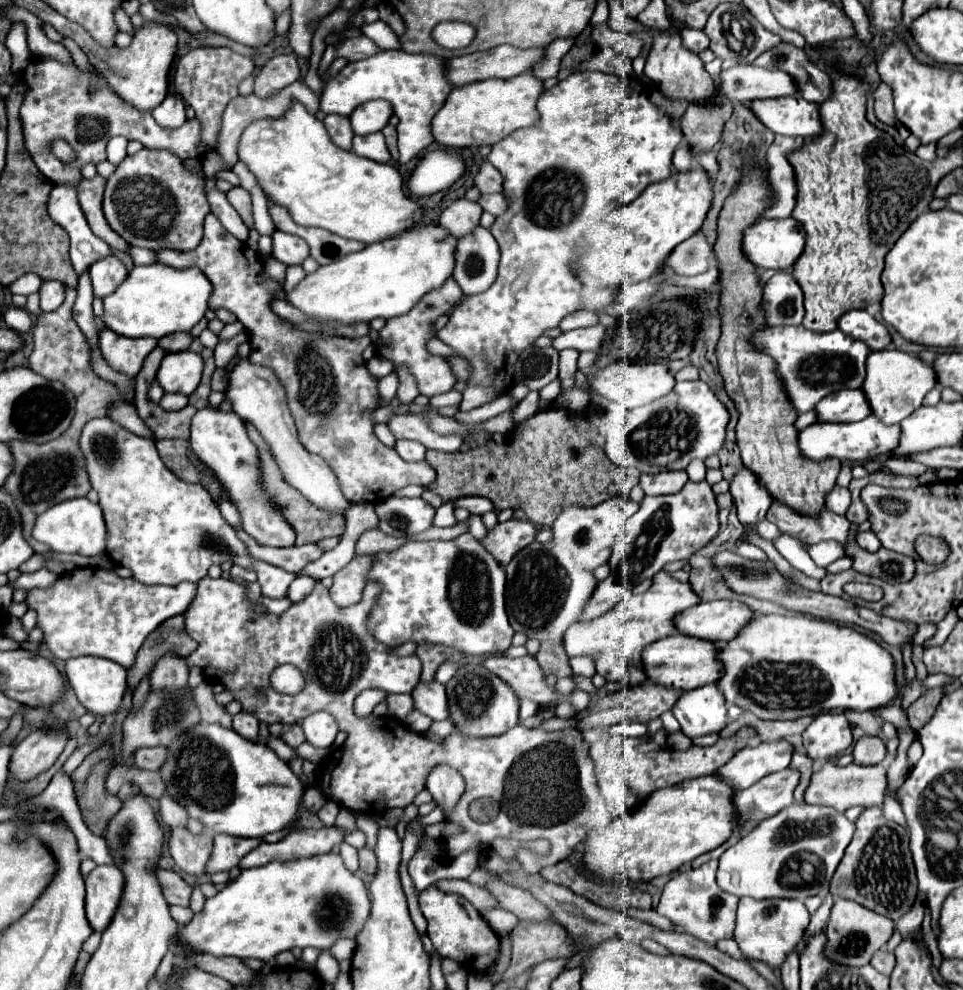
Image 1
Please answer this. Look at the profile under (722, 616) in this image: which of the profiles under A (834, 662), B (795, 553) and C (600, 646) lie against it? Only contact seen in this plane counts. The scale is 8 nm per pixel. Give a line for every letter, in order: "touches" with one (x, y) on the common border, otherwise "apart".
A: touches (738, 633)
B: apart
C: touches (683, 611)

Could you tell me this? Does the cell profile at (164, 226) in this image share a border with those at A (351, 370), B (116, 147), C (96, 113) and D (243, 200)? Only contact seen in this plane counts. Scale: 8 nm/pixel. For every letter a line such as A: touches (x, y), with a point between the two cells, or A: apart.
A: touches (187, 250)
B: touches (121, 160)
C: touches (166, 149)
D: apart

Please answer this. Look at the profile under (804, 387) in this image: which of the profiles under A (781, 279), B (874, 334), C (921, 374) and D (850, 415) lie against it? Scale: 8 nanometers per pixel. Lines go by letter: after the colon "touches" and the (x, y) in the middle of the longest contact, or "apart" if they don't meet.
A: touches (784, 325)
B: touches (855, 338)
C: touches (865, 369)
D: touches (833, 392)

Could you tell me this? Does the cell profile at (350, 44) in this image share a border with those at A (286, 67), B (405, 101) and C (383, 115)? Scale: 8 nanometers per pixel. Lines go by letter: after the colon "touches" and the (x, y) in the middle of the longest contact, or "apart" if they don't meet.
A: apart
B: touches (366, 57)
C: apart

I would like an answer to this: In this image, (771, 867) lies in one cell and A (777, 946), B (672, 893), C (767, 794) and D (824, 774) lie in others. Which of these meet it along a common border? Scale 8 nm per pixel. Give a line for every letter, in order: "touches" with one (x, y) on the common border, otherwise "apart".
A: touches (771, 898)
B: touches (719, 885)
C: touches (774, 813)
D: touches (827, 807)

